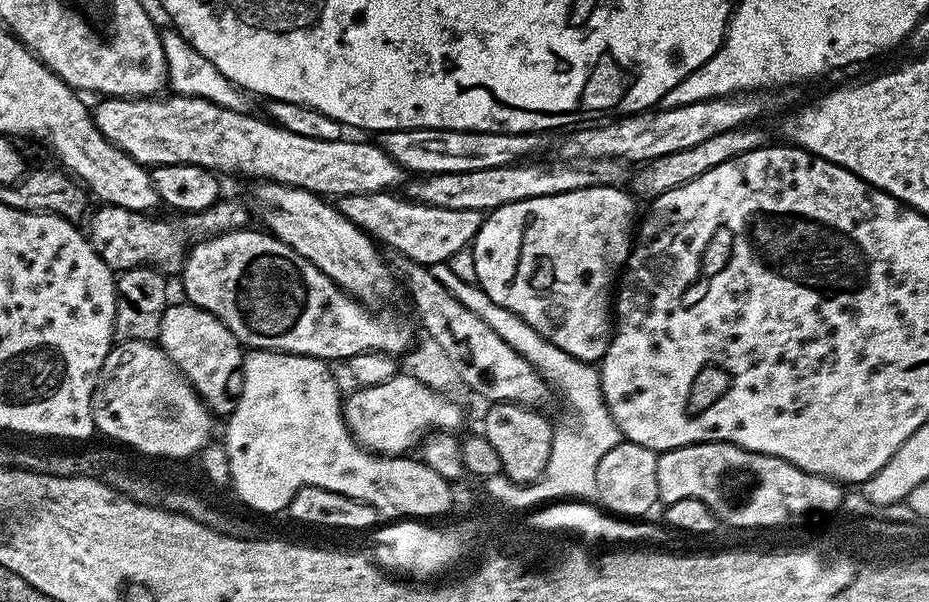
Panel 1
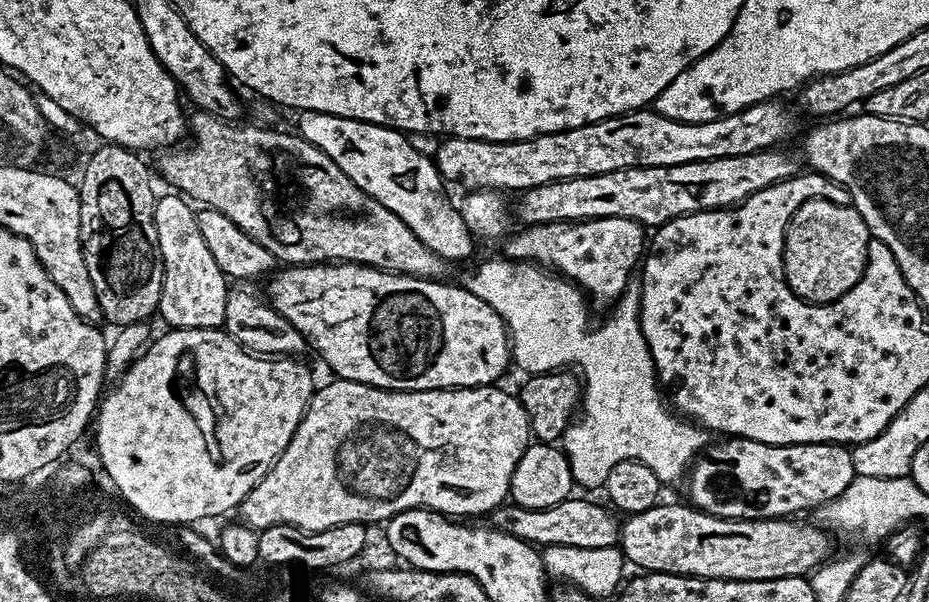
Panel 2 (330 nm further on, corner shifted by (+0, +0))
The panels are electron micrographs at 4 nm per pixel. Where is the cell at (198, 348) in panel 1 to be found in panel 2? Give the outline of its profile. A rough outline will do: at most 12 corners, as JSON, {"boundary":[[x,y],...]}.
{"boundary":[[161,195],[154,230],[169,329],[223,329],[229,277],[193,205]]}

